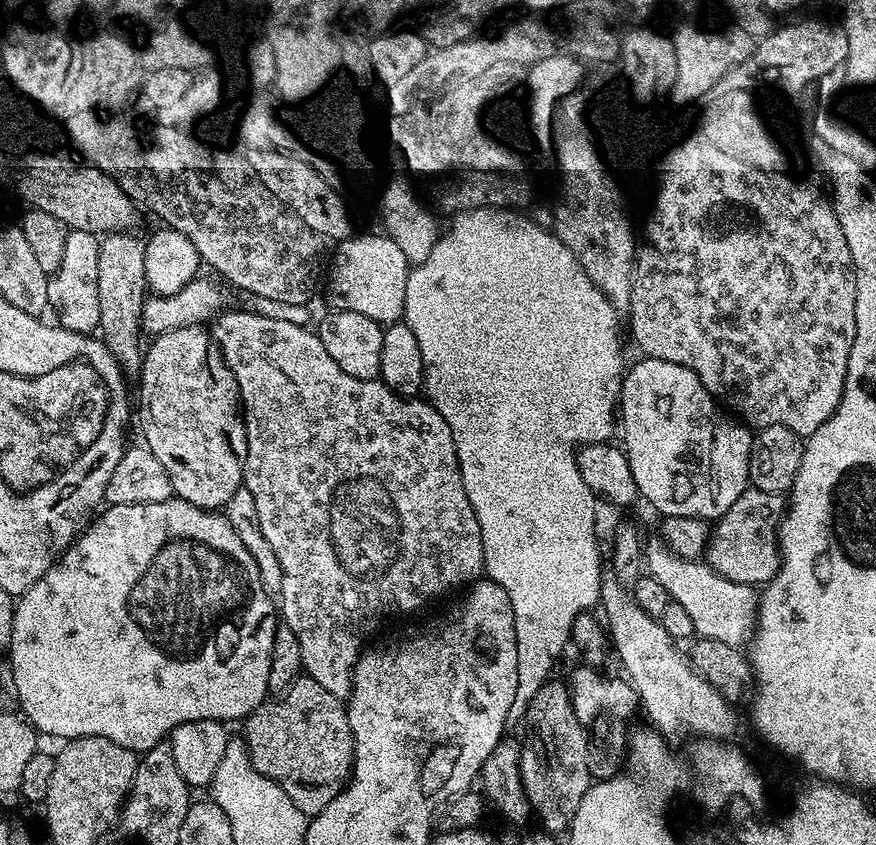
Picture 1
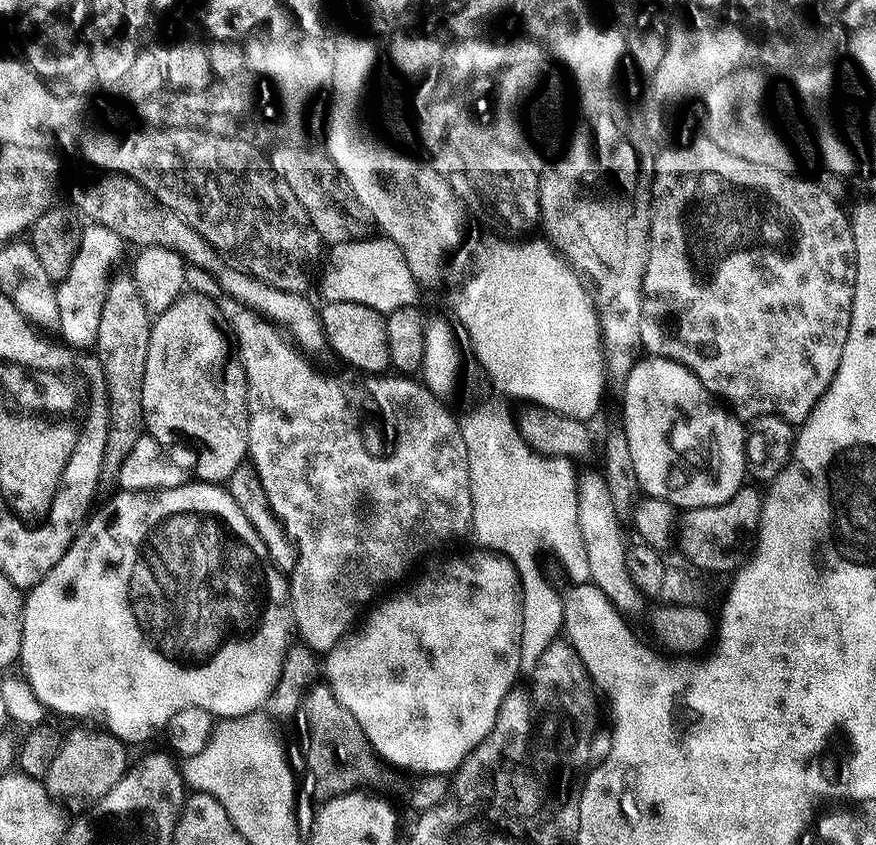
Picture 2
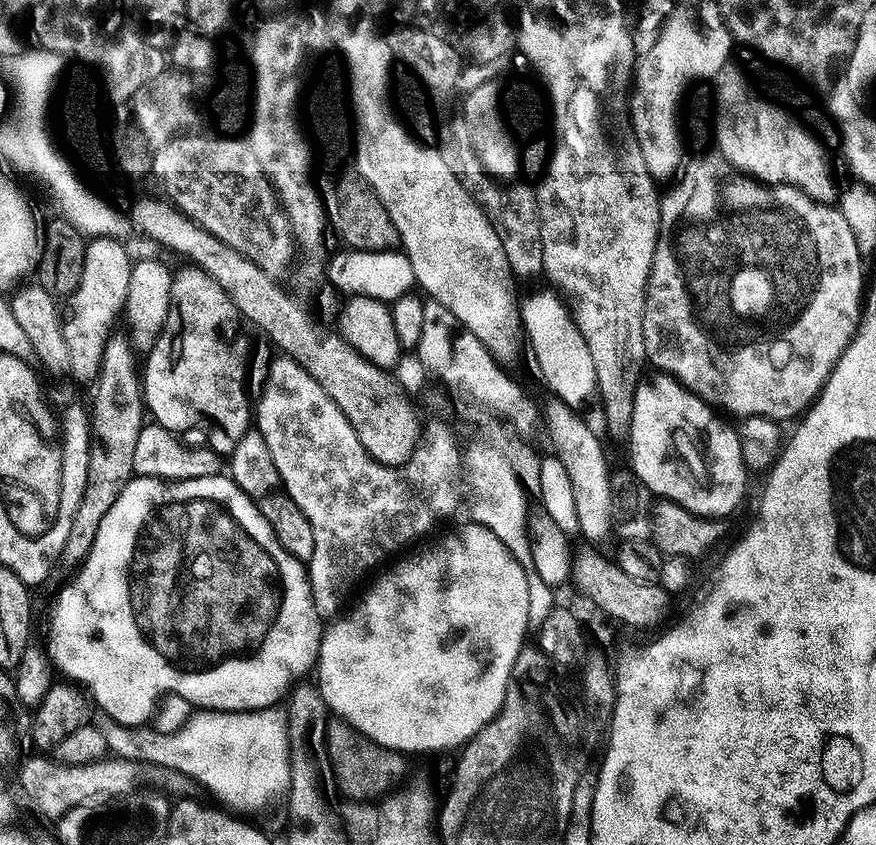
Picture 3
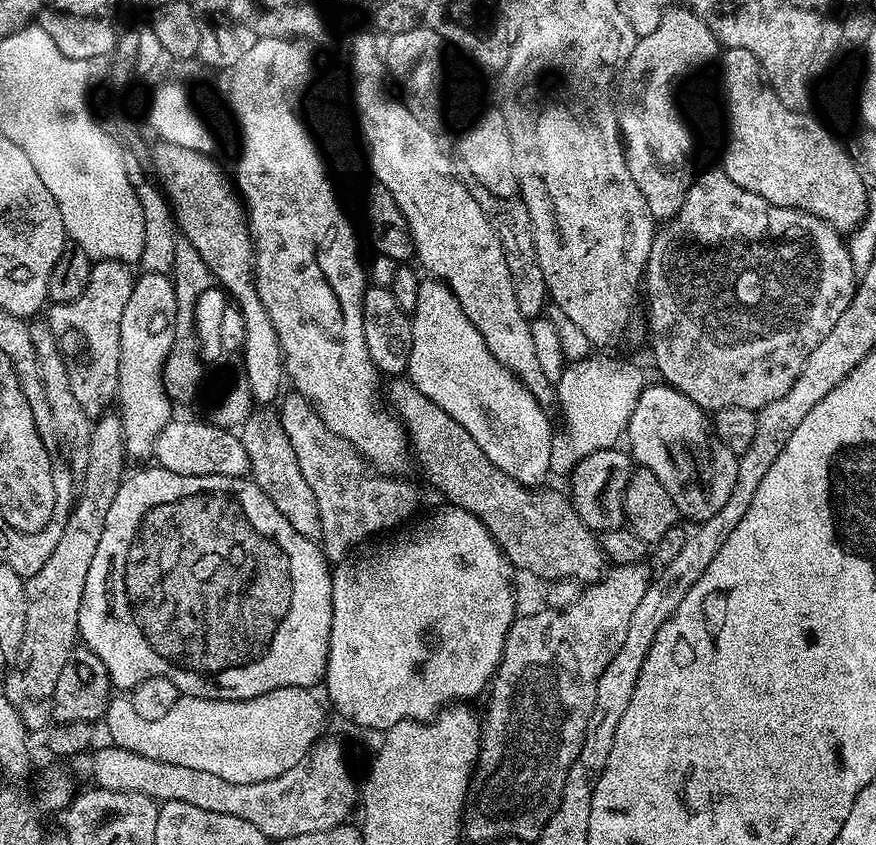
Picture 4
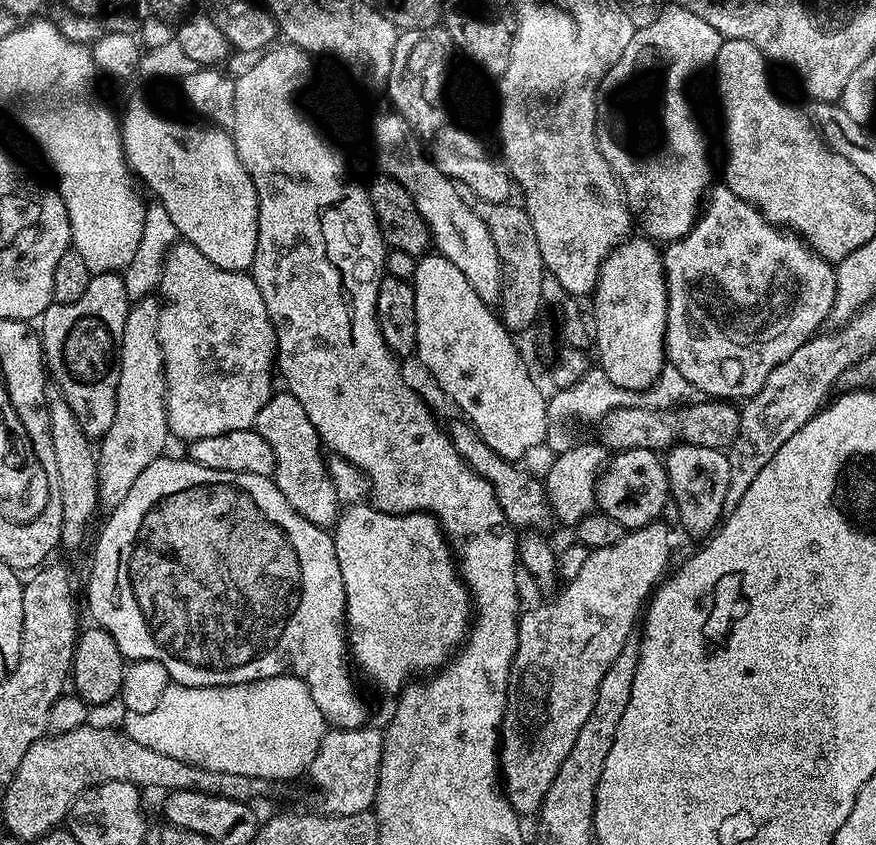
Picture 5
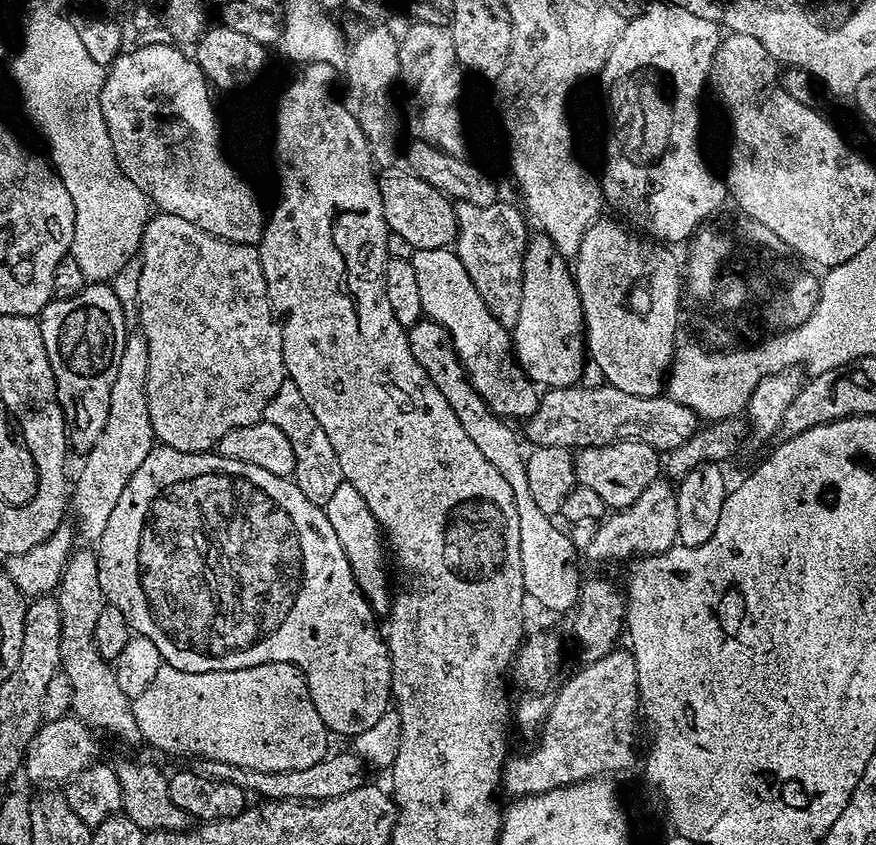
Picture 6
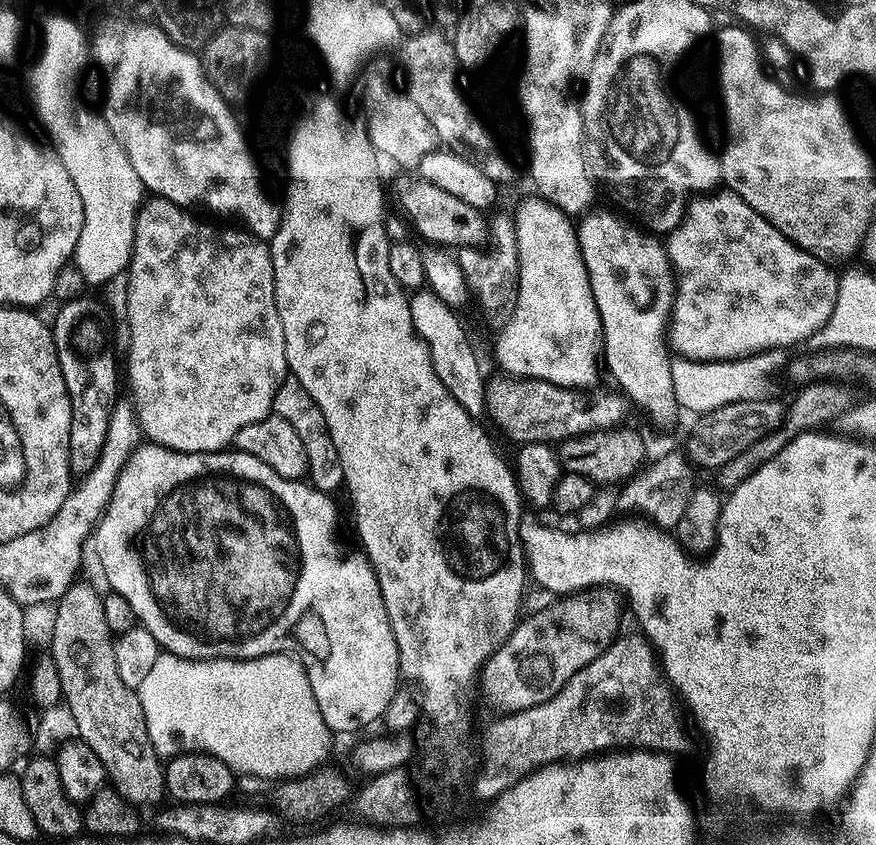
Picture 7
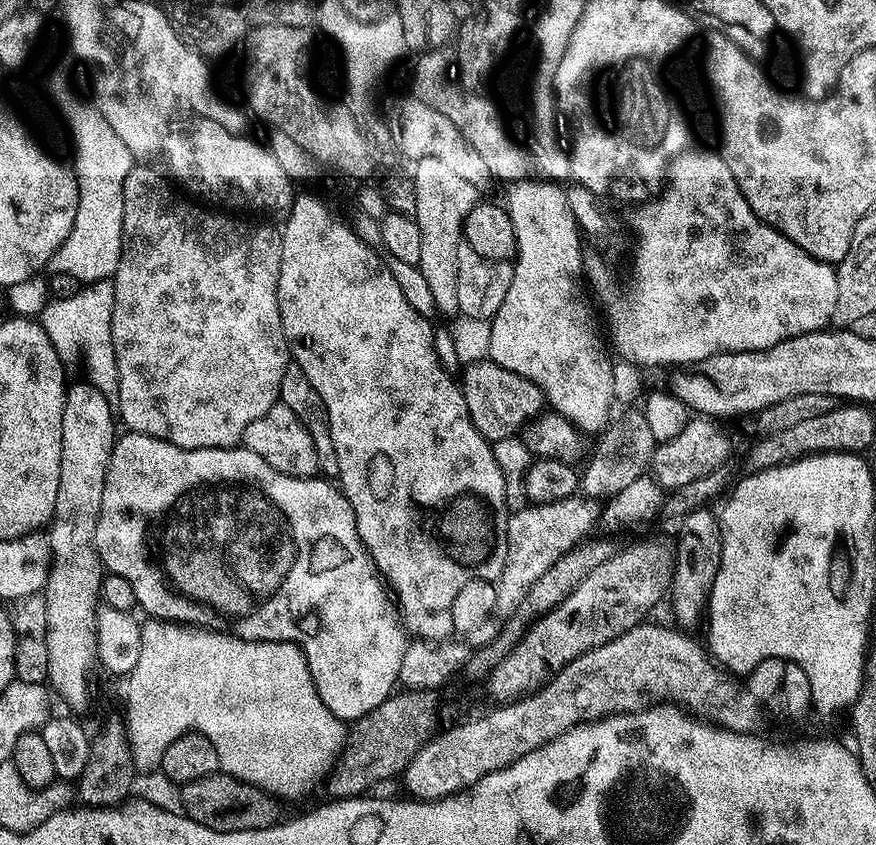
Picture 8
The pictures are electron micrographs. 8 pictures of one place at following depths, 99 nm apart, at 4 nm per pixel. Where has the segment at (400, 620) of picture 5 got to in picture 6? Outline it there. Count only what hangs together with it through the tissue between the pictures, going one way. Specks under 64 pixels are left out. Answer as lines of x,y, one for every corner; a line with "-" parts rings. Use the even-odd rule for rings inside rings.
344,480
334,490
330,502
323,505
324,512
330,518
330,526
334,526
334,536
342,542
342,550
346,550
346,558
350,562
350,570
356,579
364,597
372,606
373,613
387,613
390,608
390,595
388,596
388,564
384,561
384,548
386,540
380,531
380,523
370,514
370,506
366,506
362,494

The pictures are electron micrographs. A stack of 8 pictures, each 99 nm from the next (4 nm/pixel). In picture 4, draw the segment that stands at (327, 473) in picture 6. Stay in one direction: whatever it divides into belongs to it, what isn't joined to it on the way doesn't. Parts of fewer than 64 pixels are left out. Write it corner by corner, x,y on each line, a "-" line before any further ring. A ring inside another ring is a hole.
254,410
248,419
239,425
238,435
242,446
246,446
246,454
250,454
252,471
250,478
278,506
282,518
298,530
306,538
319,541
322,534
322,518
319,514
318,502
314,498
314,490
302,476
298,466
298,458
294,458
294,446
290,446
290,438
286,438
286,430
282,430
279,415
272,410

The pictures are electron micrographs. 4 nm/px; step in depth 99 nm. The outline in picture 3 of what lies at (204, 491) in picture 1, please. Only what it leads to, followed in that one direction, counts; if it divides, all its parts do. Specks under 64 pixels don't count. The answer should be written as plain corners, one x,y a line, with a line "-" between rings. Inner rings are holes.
188,262
184,264
185,268
176,268
175,271
172,273
172,281
170,282
170,310
166,314
166,322
164,323
164,329
160,331
160,336
158,339
156,339
156,344
153,348
147,349
146,356
148,356
148,361
143,361
142,364
142,391
144,394
144,406
145,409
150,413
151,419
155,421
155,423
162,425
166,430
170,430
171,432
177,433
177,434
185,434
184,432
188,432
193,428
196,432
204,432
204,436
206,439
207,447
215,449
216,452
220,453
221,457
228,458
231,457
232,451
236,449
238,446
238,442
241,440
241,438
244,437
245,433
247,433
250,430
250,421
253,419
254,412
253,409
250,407
250,400
248,404
248,395
250,395
249,389
246,387
246,381
248,378
248,368
246,367
246,356
243,356
242,353
239,352
236,348
231,348
230,345
227,344
226,341
224,341
224,336
222,333
220,333
220,327
223,326
224,323
227,322
228,319
231,318
231,316
234,316
234,305
229,298
228,295
222,290
222,286
218,286
218,282
214,282
214,278
211,276
210,273
205,270
205,268
200,268
199,265

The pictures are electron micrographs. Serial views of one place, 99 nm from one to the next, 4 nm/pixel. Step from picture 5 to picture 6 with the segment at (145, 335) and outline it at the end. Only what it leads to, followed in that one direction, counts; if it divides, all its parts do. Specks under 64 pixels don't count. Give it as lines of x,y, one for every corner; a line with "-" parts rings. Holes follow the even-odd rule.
142,334
129,335
122,350
122,359
118,362
118,378
110,389
110,414
102,438
86,453
84,465
80,468
80,477
70,492
70,508
76,511
76,520
80,523
80,532
88,542
98,542
110,522
118,498
124,496
126,482
134,478
134,470
142,466
146,454
154,447
154,437
150,426
150,410
146,402
146,370
150,356
146,338

